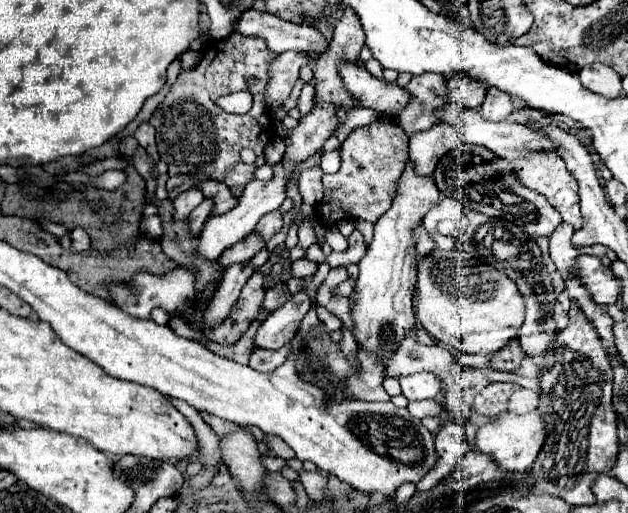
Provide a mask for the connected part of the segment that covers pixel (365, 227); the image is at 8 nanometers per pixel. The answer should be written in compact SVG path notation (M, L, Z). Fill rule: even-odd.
M355 219L354 226L361 232L365 239L365 245L368 247L373 239L374 224L362 219Z

